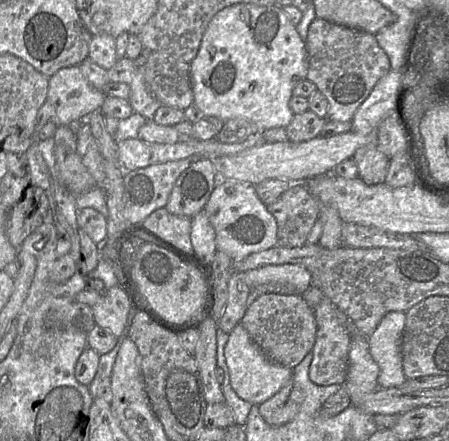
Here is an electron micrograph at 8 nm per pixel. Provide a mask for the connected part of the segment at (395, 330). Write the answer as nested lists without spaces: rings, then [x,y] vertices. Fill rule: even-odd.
[[[390,312],[383,317],[376,330],[368,337],[370,354],[379,367],[378,387],[380,388],[400,387],[406,381],[401,357],[405,323],[405,312]]]

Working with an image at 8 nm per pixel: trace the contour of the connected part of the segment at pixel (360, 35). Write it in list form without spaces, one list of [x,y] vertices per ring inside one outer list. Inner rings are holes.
[[[315,19],[311,23],[305,45],[309,64],[306,78],[314,83],[318,91],[328,100],[328,111],[325,120],[352,121],[355,112],[368,98],[377,82],[391,69],[387,54],[379,46],[375,35],[333,24],[322,19]]]

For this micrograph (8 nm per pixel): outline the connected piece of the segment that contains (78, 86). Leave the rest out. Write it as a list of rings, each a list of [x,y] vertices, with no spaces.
[[[80,65],[58,70],[49,78],[47,100],[55,108],[59,125],[76,125],[89,113],[100,110],[105,94],[84,76]]]

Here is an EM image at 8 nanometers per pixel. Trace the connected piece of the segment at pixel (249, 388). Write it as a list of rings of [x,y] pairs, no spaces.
[[[239,323],[229,334],[224,348],[224,356],[229,371],[230,385],[243,400],[260,405],[275,395],[292,378],[293,371],[266,357],[250,338],[244,326]]]

